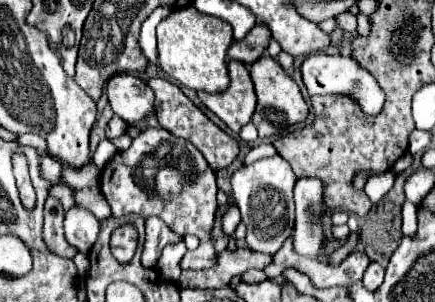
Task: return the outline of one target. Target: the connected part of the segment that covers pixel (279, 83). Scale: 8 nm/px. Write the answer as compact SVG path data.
M268 53L264 57L260 57L260 61L256 61L250 67L250 75L252 75L254 87L256 87L256 95L258 95L258 107L256 107L256 113L252 117L252 123L256 125L260 139L270 139L270 137L282 133L284 129L288 129L296 123L302 123L306 119L308 105L302 99L298 85Z

